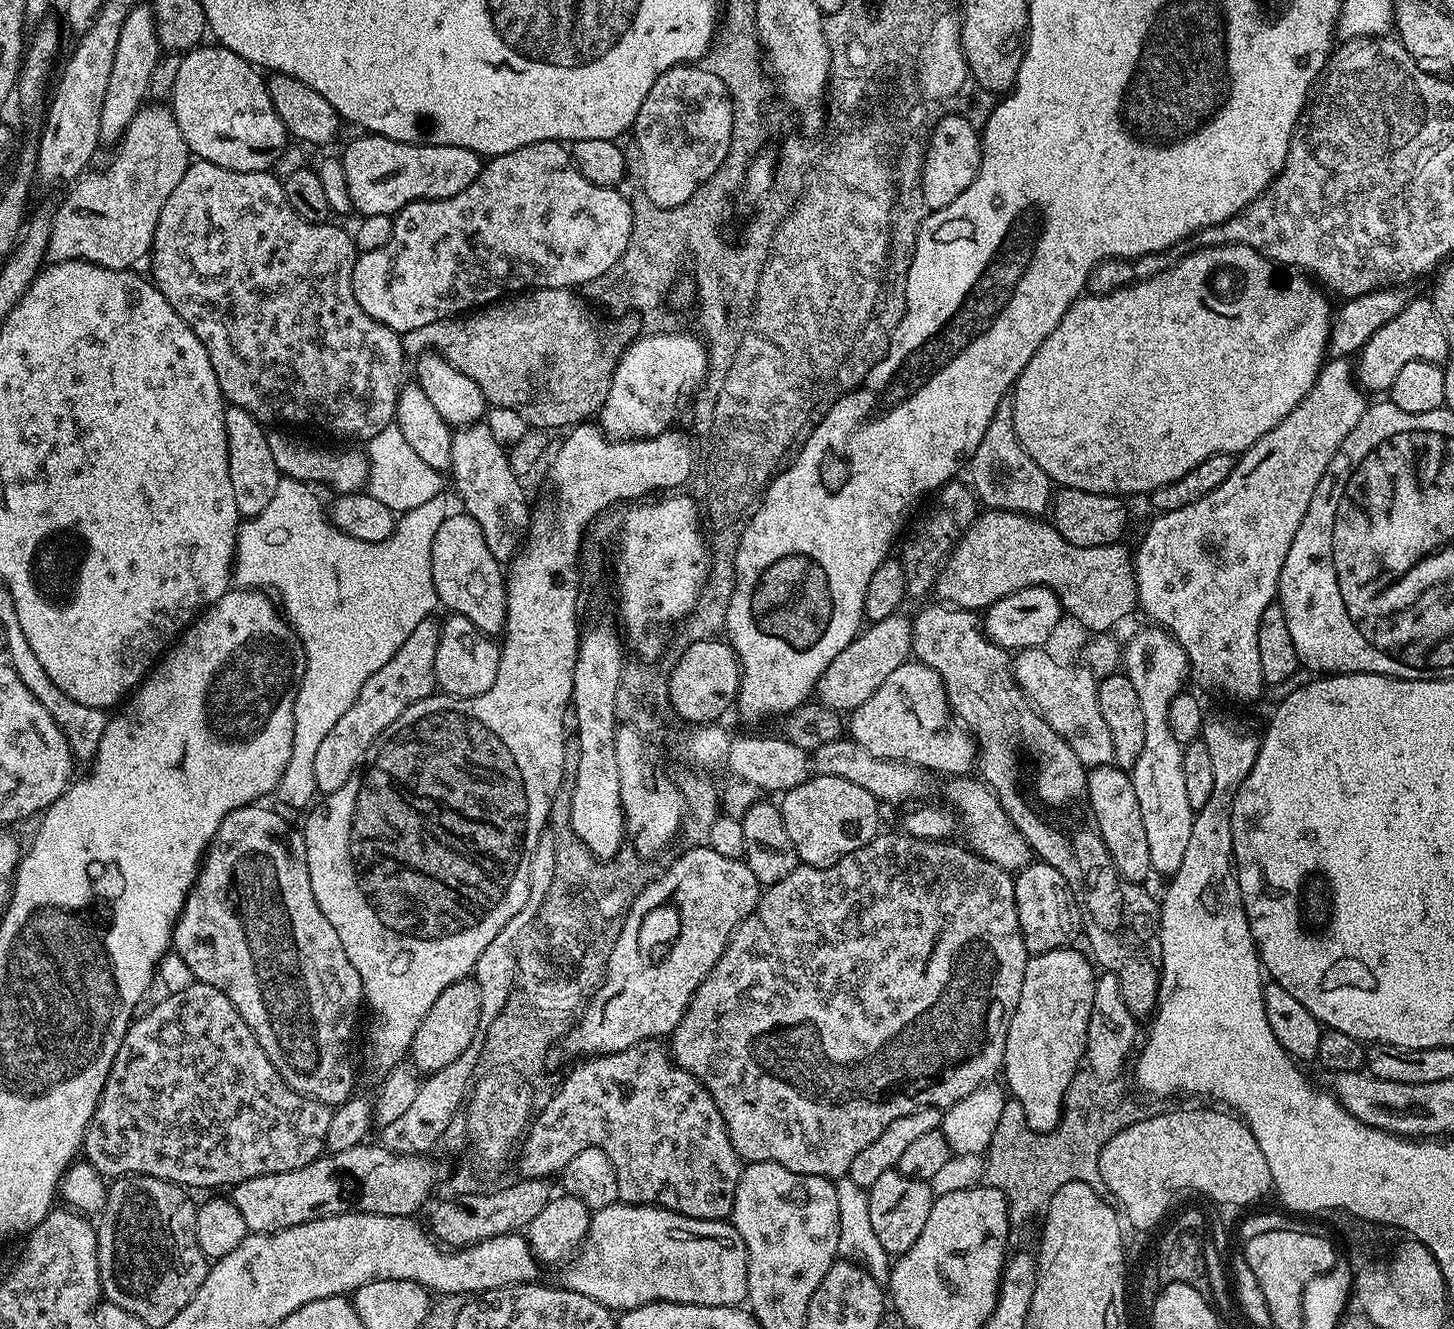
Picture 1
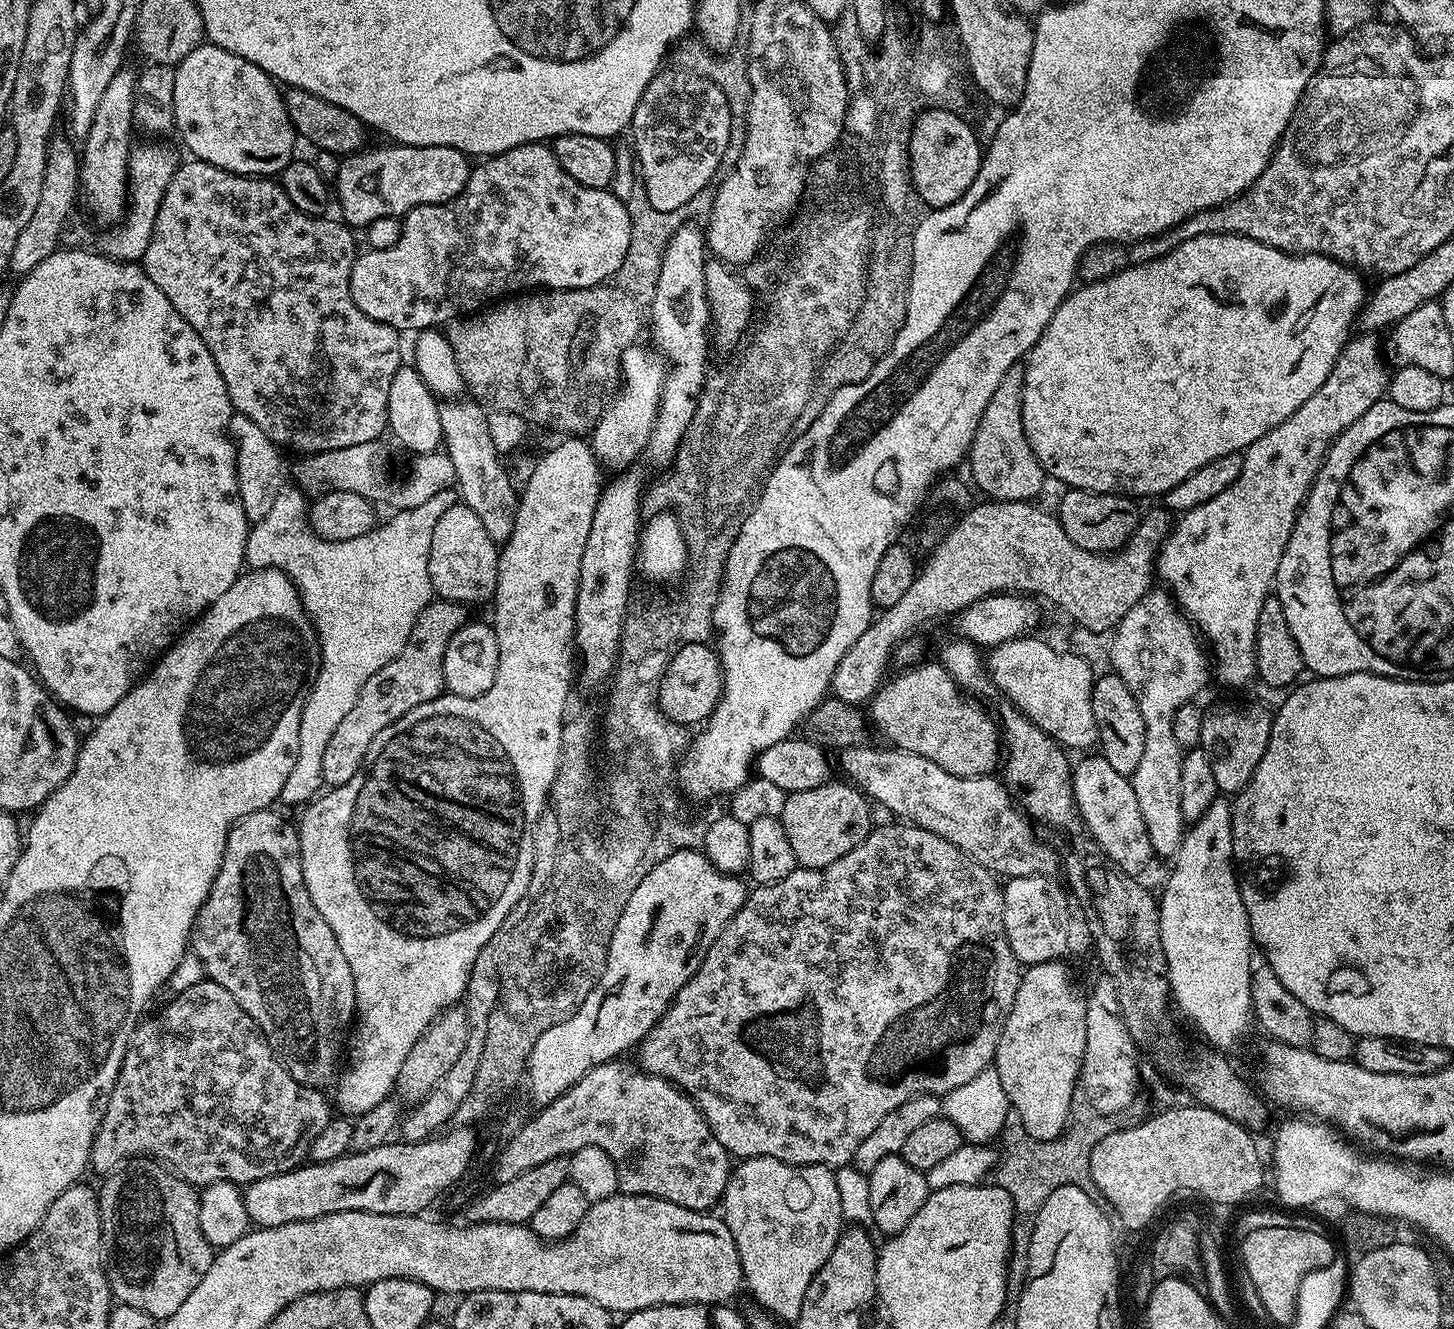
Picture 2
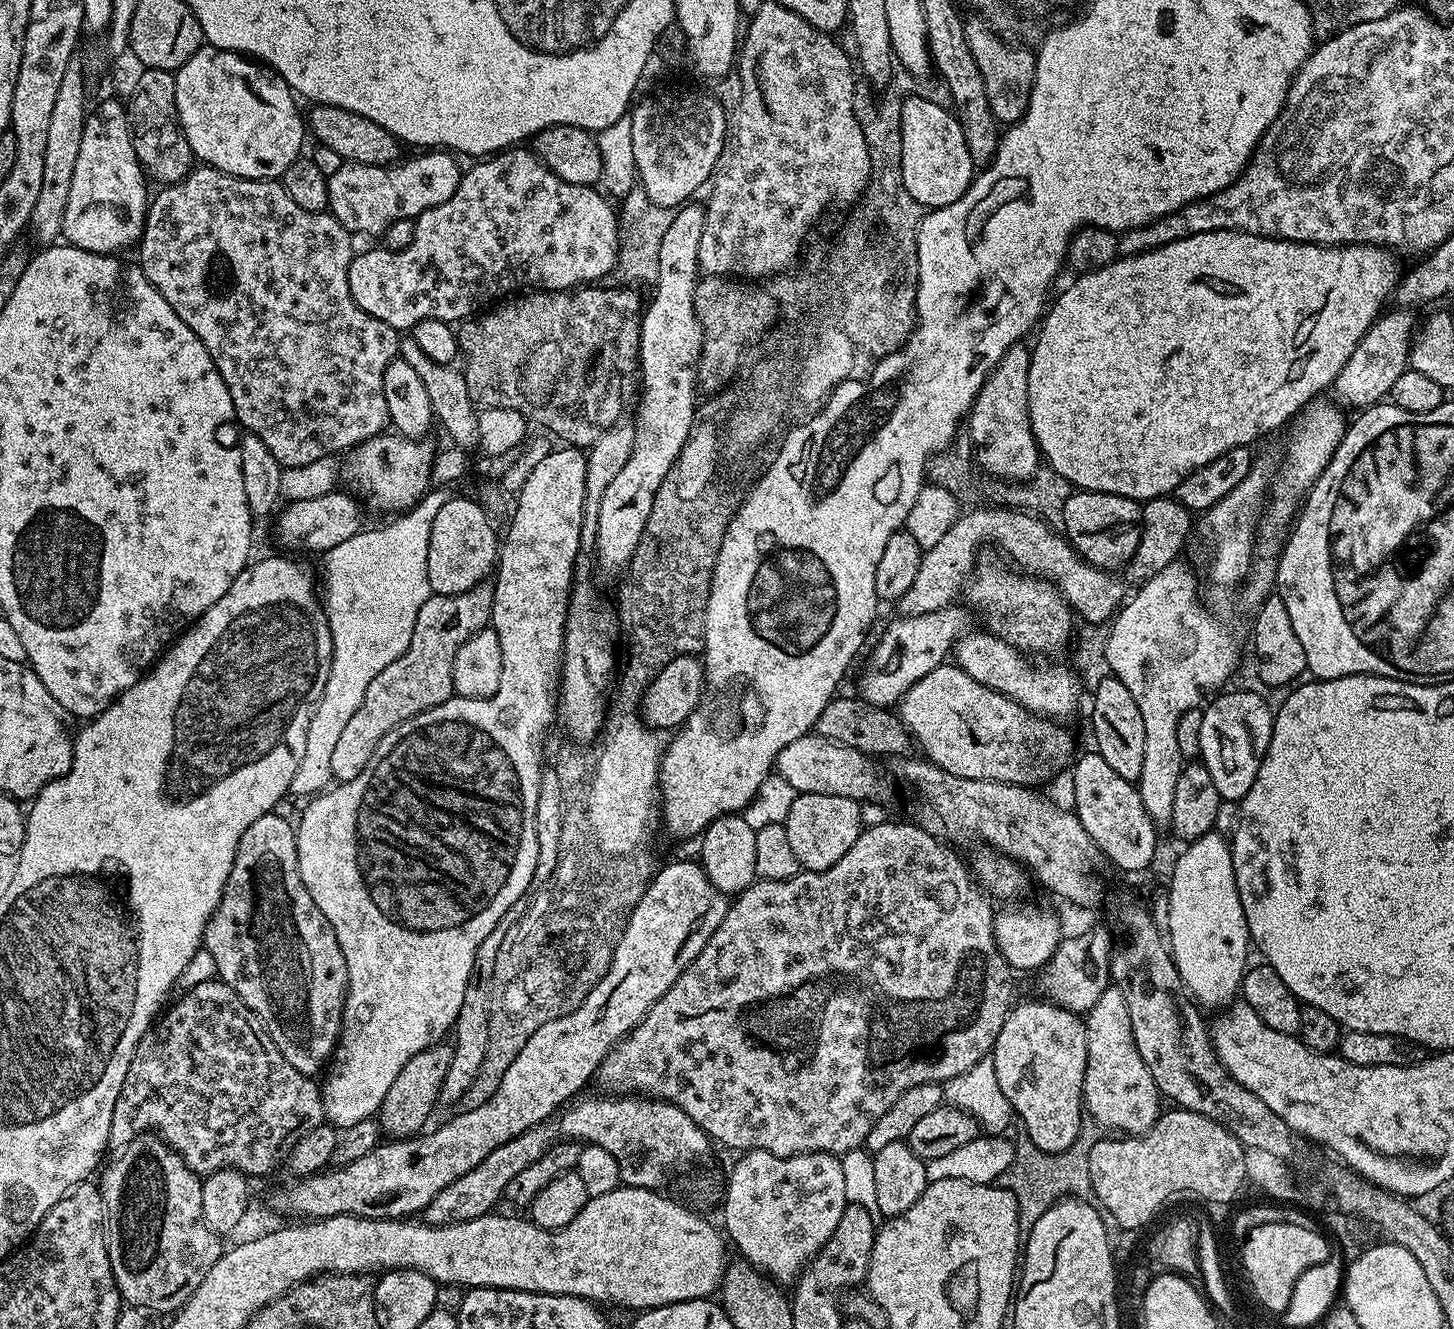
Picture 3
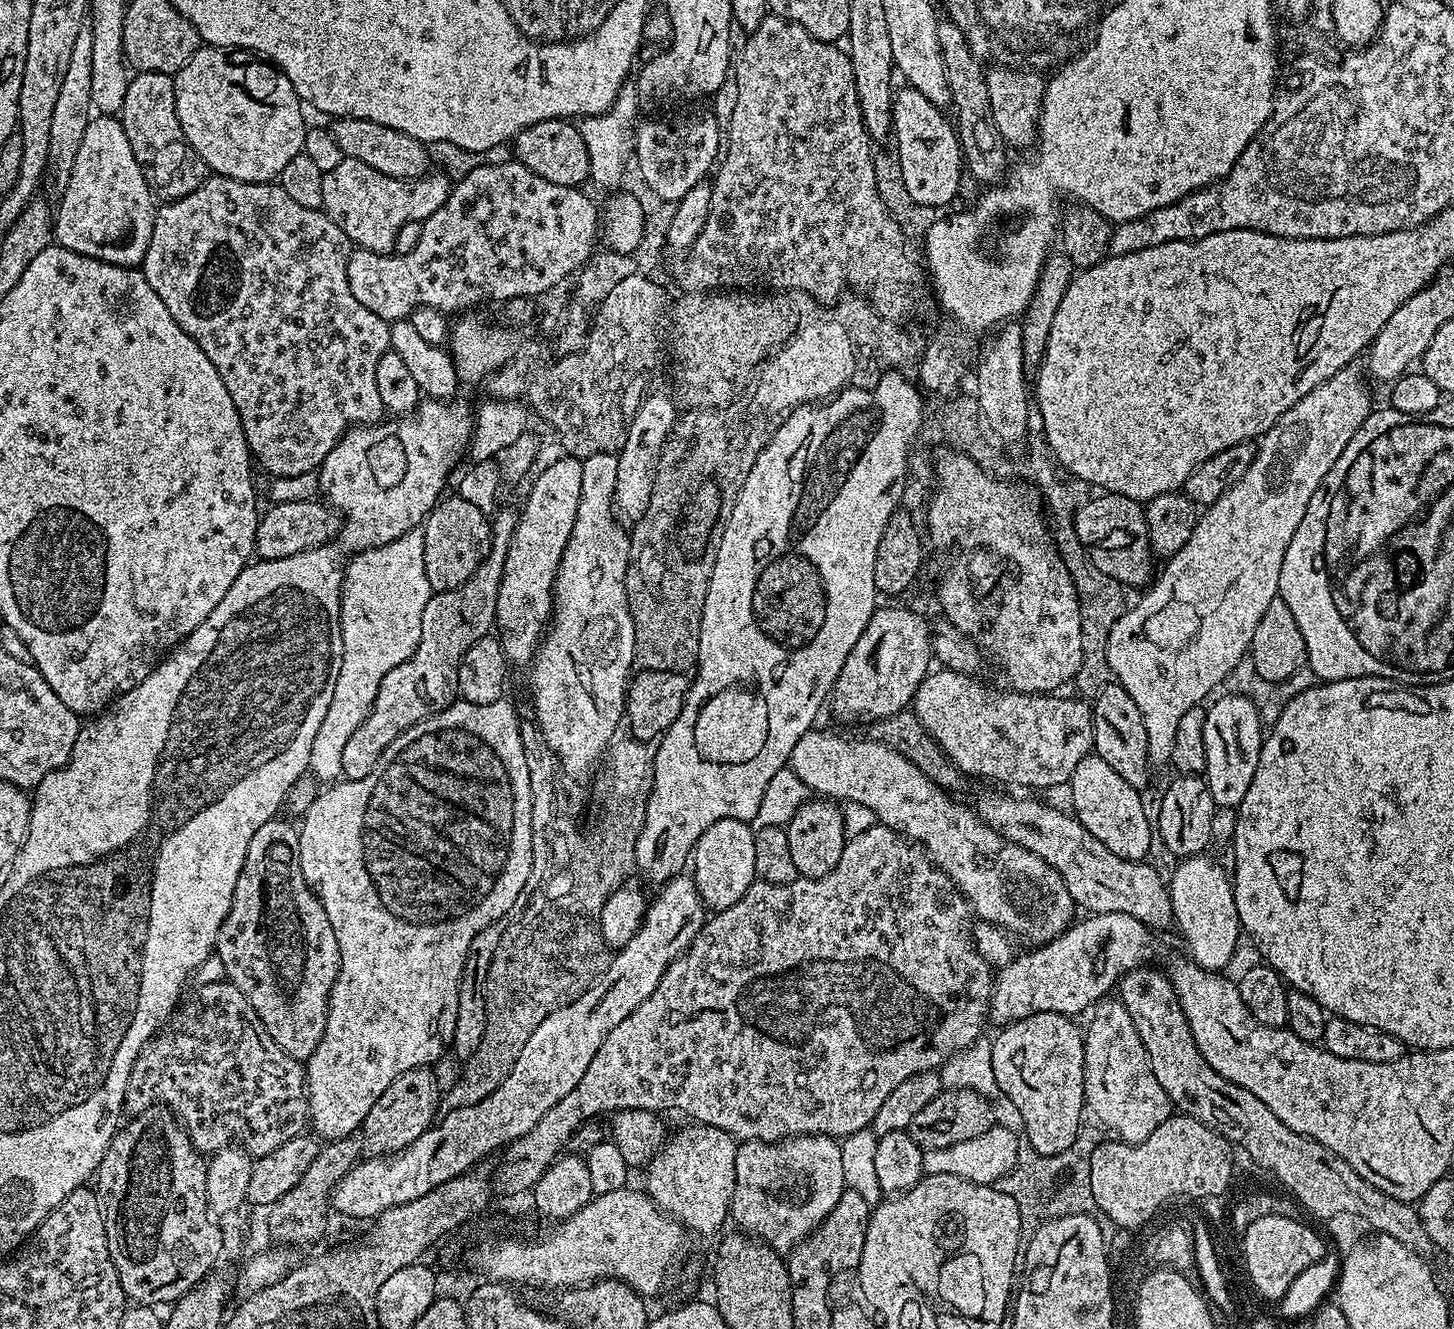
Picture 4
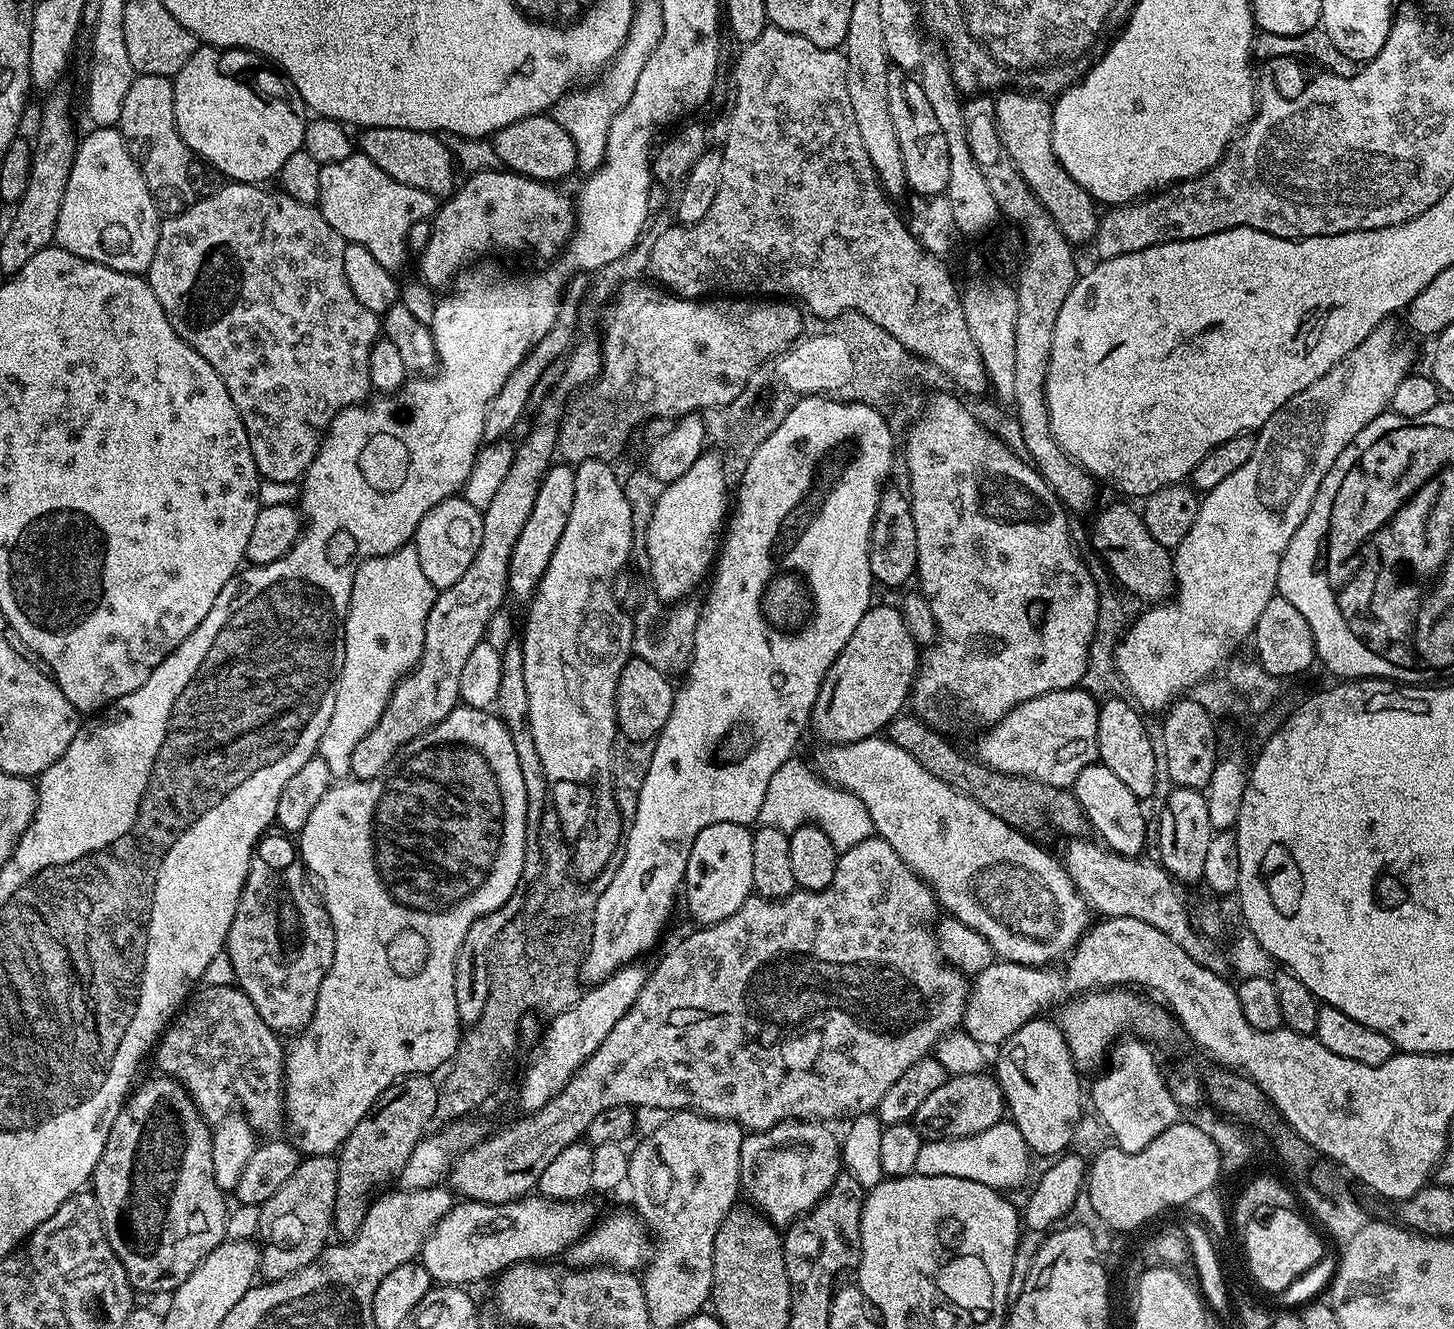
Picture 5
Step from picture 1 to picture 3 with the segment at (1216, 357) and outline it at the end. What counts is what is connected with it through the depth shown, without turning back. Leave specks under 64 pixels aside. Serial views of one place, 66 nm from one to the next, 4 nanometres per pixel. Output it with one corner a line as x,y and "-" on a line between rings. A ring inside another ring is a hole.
1203,232
1187,236
1181,240
1170,242
1161,248
1155,248
1149,252
1140,252
1136,256
1123,256
1112,261
1102,268
1093,272
1085,272
1075,277
1076,281
1061,294
1060,297
1051,301
1050,307
1045,311
1042,317
1042,323
1035,333
1036,345
1031,345
1032,361
1030,362
1030,386
1028,387
1028,401
1030,402
1030,426
1036,439
1036,444
1040,448
1040,455
1049,464
1051,471
1055,475
1066,478
1072,484
1073,489
1086,492
1109,492
1125,496
1131,500
1153,500
1159,496
1167,496
1175,493
1176,488
1194,470
1206,466
1206,462
1214,462
1218,454
1226,454
1226,450
1235,448
1247,448
1255,445
1255,440
1260,440
1263,436
1268,436
1271,432
1276,432
1280,427
1283,429
1297,414
1304,411
1307,404
1312,403
1324,391
1331,389
1335,385
1338,374
1342,366
1354,354
1354,346
1370,330
1370,326
1385,311
1384,303
1390,300
1390,297
1396,291
1396,283
1400,281
1402,268
1396,265
1396,260
1389,249
1378,244
1302,244
1294,240
1273,240
1270,236
1256,236
1253,232

